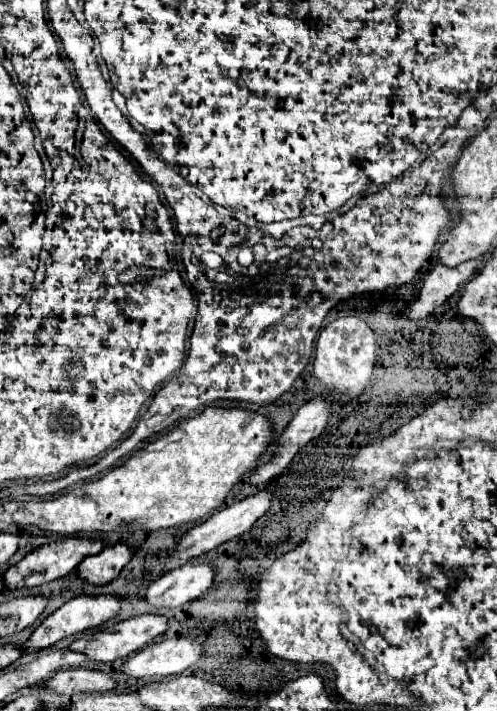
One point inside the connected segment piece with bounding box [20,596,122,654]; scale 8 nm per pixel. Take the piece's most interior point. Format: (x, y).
(77, 615)

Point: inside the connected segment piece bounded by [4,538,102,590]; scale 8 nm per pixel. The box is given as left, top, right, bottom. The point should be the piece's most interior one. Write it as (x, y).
(52, 561)

